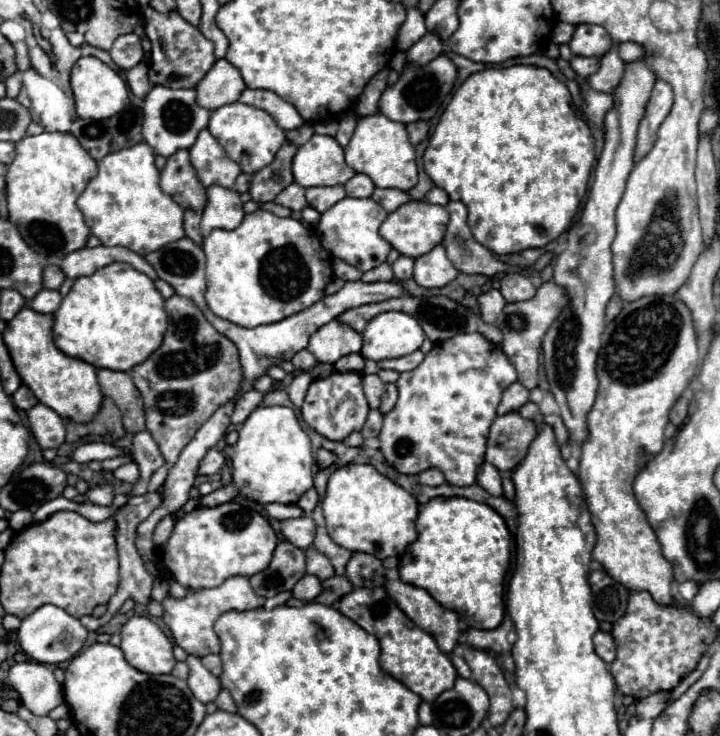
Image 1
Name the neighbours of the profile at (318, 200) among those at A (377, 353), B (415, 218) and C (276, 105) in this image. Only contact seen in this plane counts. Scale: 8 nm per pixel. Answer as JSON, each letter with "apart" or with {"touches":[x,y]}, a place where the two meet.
{"A":"apart","B":"apart","C":"apart"}

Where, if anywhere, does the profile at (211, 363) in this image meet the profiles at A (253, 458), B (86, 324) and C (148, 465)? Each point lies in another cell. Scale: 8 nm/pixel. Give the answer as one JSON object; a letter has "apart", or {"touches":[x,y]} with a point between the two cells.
{"A":"apart","B":{"touches":[162,339]},"C":{"touches":[161,453]}}

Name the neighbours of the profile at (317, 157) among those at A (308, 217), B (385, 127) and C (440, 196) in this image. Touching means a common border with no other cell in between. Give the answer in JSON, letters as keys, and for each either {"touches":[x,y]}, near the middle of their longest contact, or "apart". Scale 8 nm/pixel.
{"A":"apart","B":{"touches":[345,161]},"C":"apart"}

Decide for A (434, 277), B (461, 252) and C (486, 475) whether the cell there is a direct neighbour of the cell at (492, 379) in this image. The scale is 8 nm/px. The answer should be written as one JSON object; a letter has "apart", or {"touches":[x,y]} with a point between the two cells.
{"A":"apart","B":"apart","C":{"touches":[477,471]}}

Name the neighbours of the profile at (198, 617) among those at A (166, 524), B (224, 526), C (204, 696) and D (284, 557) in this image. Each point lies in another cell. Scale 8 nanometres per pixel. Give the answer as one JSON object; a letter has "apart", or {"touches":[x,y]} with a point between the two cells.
{"A":"apart","B":{"touches":[220,583]},"C":{"touches":[195,655]},"D":{"touches":[253,590]}}

